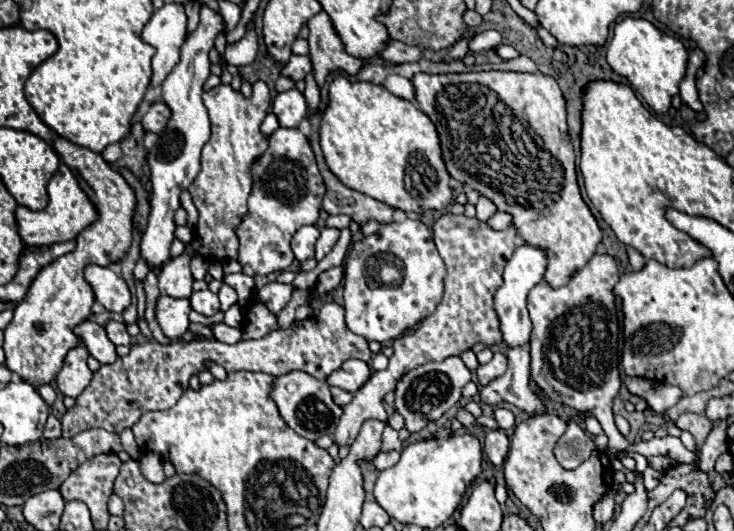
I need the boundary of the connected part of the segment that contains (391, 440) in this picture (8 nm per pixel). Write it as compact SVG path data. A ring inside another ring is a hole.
M386 426L384 436L382 436L382 450L398 450L400 452L402 448L404 448L404 442L400 440L398 432L394 428Z

